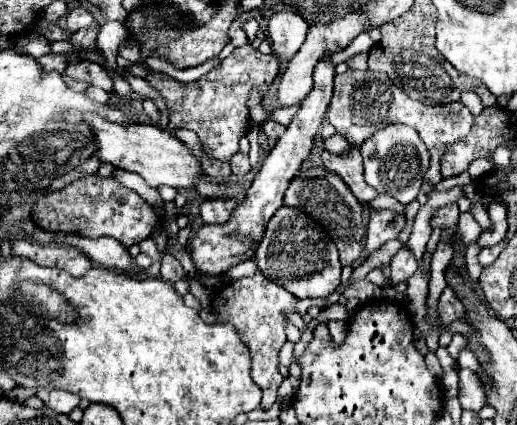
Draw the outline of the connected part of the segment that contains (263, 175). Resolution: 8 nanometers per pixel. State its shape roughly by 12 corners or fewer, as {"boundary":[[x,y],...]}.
{"boundary":[[325,54],[313,90],[225,224],[203,224],[189,254],[219,276],[253,258],[307,158],[333,94]]}

